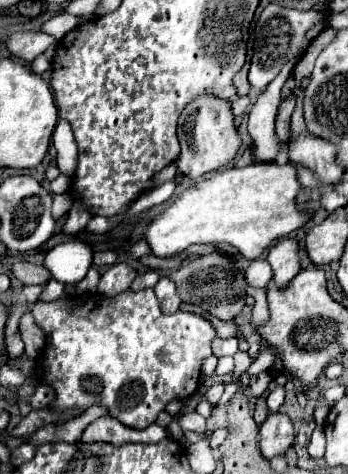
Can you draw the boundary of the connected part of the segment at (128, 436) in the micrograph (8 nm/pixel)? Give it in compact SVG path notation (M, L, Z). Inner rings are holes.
M101 416L93 420L81 436L83 442L111 442L115 446L127 444L127 442L159 442L163 438L169 438L167 428L151 424L145 430L137 430L121 424L111 416Z

